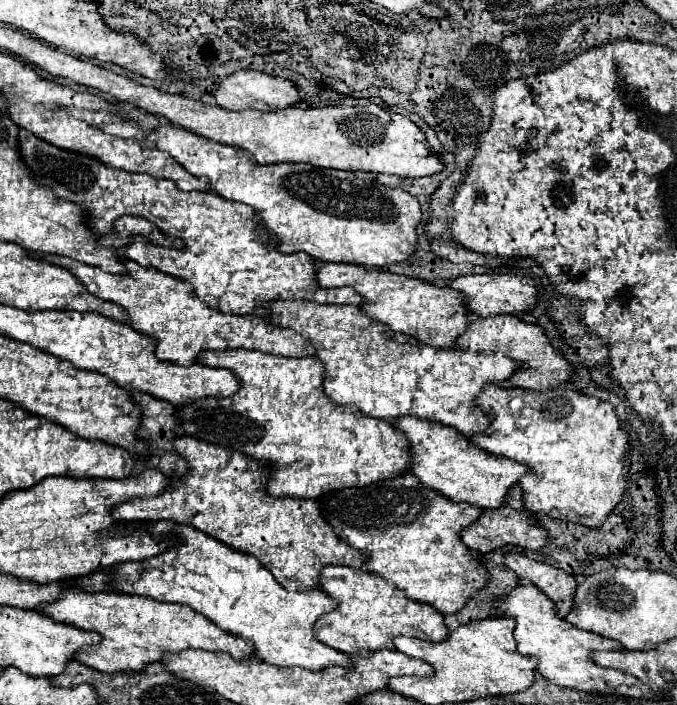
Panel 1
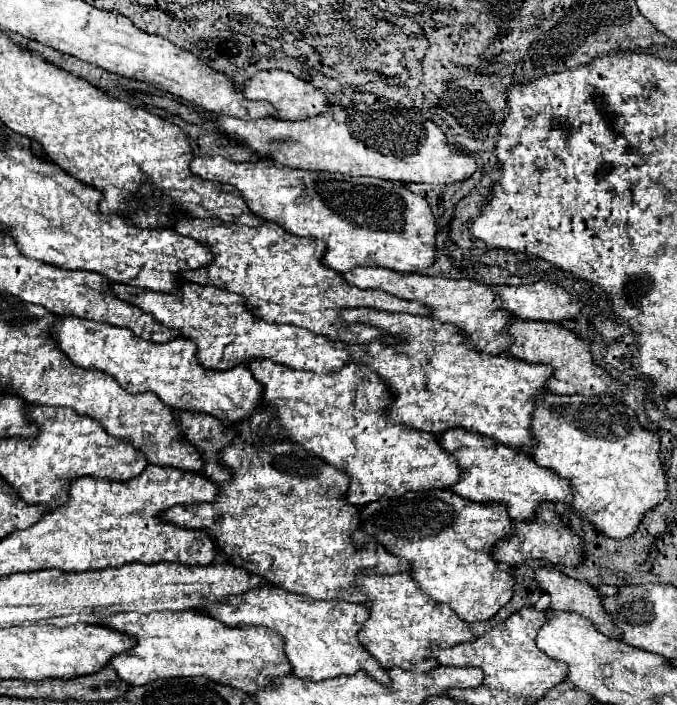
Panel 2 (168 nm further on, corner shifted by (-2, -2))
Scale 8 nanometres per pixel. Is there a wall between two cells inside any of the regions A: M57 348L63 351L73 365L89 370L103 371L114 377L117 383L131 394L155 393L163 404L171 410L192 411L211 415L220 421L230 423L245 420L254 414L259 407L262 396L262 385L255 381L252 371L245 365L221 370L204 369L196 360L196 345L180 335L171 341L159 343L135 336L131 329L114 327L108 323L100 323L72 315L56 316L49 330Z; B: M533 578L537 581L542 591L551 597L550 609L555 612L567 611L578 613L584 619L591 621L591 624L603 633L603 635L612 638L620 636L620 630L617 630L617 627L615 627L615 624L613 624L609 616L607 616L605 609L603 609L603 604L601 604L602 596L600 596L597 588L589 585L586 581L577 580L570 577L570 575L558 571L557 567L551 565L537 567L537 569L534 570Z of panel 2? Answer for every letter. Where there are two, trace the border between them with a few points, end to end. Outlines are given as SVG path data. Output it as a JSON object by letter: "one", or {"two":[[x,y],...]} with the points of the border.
{"A":"one","B":"one"}

